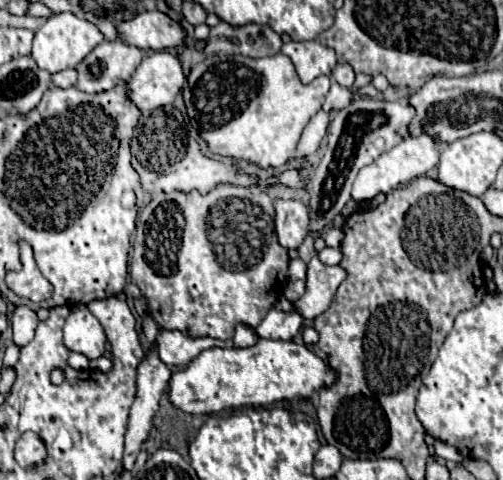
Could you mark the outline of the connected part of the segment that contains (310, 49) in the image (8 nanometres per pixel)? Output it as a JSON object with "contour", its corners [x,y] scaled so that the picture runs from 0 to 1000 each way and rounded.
{"contour":[[[630,81],[602,85],[602,90],[575,85],[563,94],[559,106],[583,127],[583,135],[594,152],[594,165],[602,173],[618,173],[626,160],[658,152],[658,144],[670,131],[666,106],[638,94]]]}

